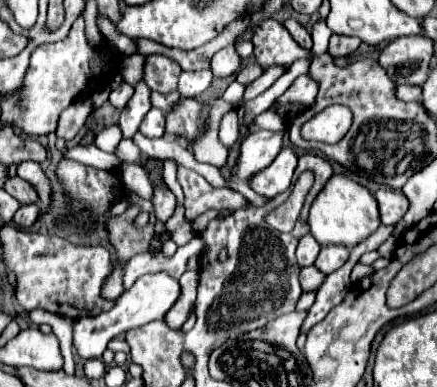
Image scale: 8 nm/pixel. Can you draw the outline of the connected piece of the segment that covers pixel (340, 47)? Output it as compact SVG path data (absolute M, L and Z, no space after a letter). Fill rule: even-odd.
M333 34L329 40L329 54L331 56L349 56L351 52L357 50L359 44L361 44L361 40L357 40L355 36Z

